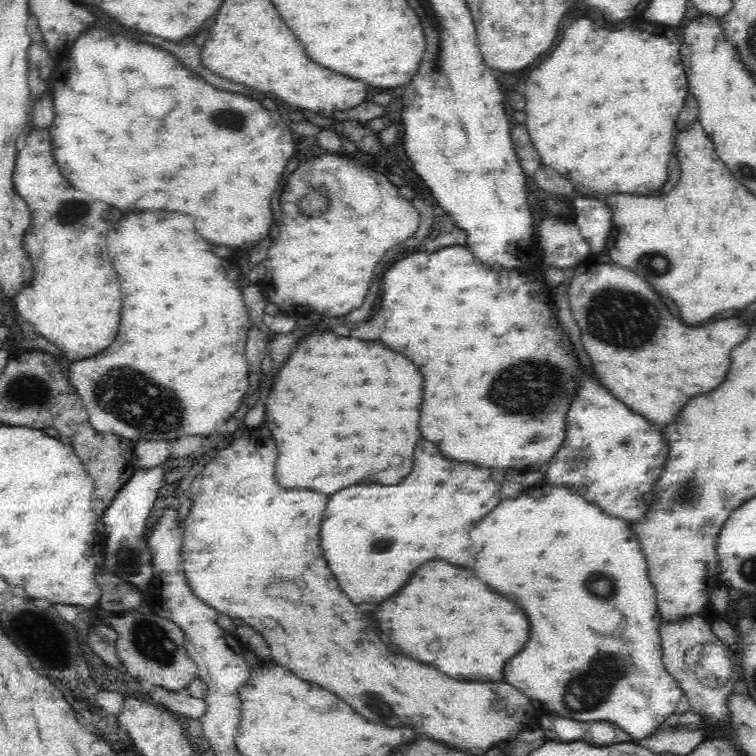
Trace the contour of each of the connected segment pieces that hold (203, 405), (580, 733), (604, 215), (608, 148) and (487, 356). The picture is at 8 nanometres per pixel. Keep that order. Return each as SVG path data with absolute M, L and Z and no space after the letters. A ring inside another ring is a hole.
M164 210L126 214L122 220L112 224L112 228L108 228L108 248L110 248L110 260L118 272L122 296L124 296L118 338L98 356L72 361L68 366L70 384L76 388L84 406L88 409L89 421L97 431L103 434L120 435L120 438L132 440L132 442L137 438L174 439L182 434L198 434L200 436L208 434L210 430L214 430L216 422L226 420L238 408L240 398L248 388L246 336L248 336L248 328L251 323L248 308L244 304L244 296L240 290L240 272L232 272L232 270L236 270L236 264L226 266L226 260L214 254L214 244L208 244L206 240L200 240L200 236L196 236L196 228L192 228L192 220L188 220L188 216L180 216L176 212L164 212Z
M546 712L540 720L540 726L550 740L560 740L560 742L584 740L584 742L590 742L590 734L586 732L588 724L576 724L576 720L562 718L556 712Z
M578 195L573 199L572 208L580 234L588 243L592 254L598 256L598 252L604 252L612 230L612 212L602 202L580 198Z
M576 18L570 28L564 30L562 40L558 42L556 50L550 54L546 62L542 62L536 70L530 72L528 82L526 82L526 126L532 136L532 142L542 158L541 165L546 164L554 170L558 170L564 178L568 178L574 184L574 190L592 196L592 194L634 194L634 196L650 196L654 192L660 192L668 180L668 160L670 160L670 150L672 150L672 128L676 124L676 118L680 116L685 100L688 97L687 82L684 76L683 63L678 58L678 46L680 38L676 28L670 26L658 26L652 24L652 30L636 30L636 28L624 28L624 30L606 30L606 28L596 28L592 20L588 18Z
M454 245L450 248L444 248L444 250L438 250L434 254L418 252L418 254L406 256L404 260L396 262L384 274L384 296L386 298L382 300L382 304L384 304L384 310L386 310L386 330L382 332L380 340L384 342L384 346L408 356L424 376L424 404L422 404L422 420L420 420L422 438L434 442L442 450L442 454L446 458L452 458L452 460L464 460L464 462L468 460L468 462L474 462L476 466L486 466L486 468L520 468L520 470L526 470L532 464L540 466L548 462L566 438L564 414L568 410L570 398L576 396L574 394L576 386L572 382L572 376L576 374L574 372L576 364L574 364L574 358L566 352L564 344L560 342L558 332L550 326L550 318L552 318L554 312L550 312L550 306L548 306L550 288L544 285L544 281L534 280L531 278L531 273L523 272L523 269L521 274L516 269L506 271L506 269L499 267L498 270L502 270L502 272L490 272L478 260L466 248L462 248L462 245ZM488 432L490 432L490 436L492 436L492 432L498 434L498 442L492 442L492 438L482 440L484 434L488 434Z

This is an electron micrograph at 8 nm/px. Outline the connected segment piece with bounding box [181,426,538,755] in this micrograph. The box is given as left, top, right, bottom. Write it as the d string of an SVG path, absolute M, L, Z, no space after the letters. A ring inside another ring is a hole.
M262 426L256 428L250 438L252 440L248 442L246 436L234 437L222 449L213 451L212 459L195 476L189 488L191 501L185 518L181 556L189 588L196 598L204 600L218 613L240 618L255 632L262 632L272 648L276 664L296 670L296 676L302 680L320 684L322 688L328 688L328 692L336 692L370 722L386 726L414 726L420 734L454 744L460 750L466 748L472 755L482 754L492 744L503 746L514 741L520 730L538 726L536 710L532 710L526 696L506 682L458 682L412 658L392 654L374 632L372 616L360 612L358 606L342 592L328 568L328 562L324 560L324 552L320 552L320 520L324 520L328 496L320 496L320 492L312 492L308 488L292 488L292 492L288 492L288 488L280 488L274 478L276 440L272 440L268 430ZM274 574L292 578L300 586L302 594L298 602L282 596L272 598L264 592L264 584ZM264 620L274 620L274 626L266 626Z

